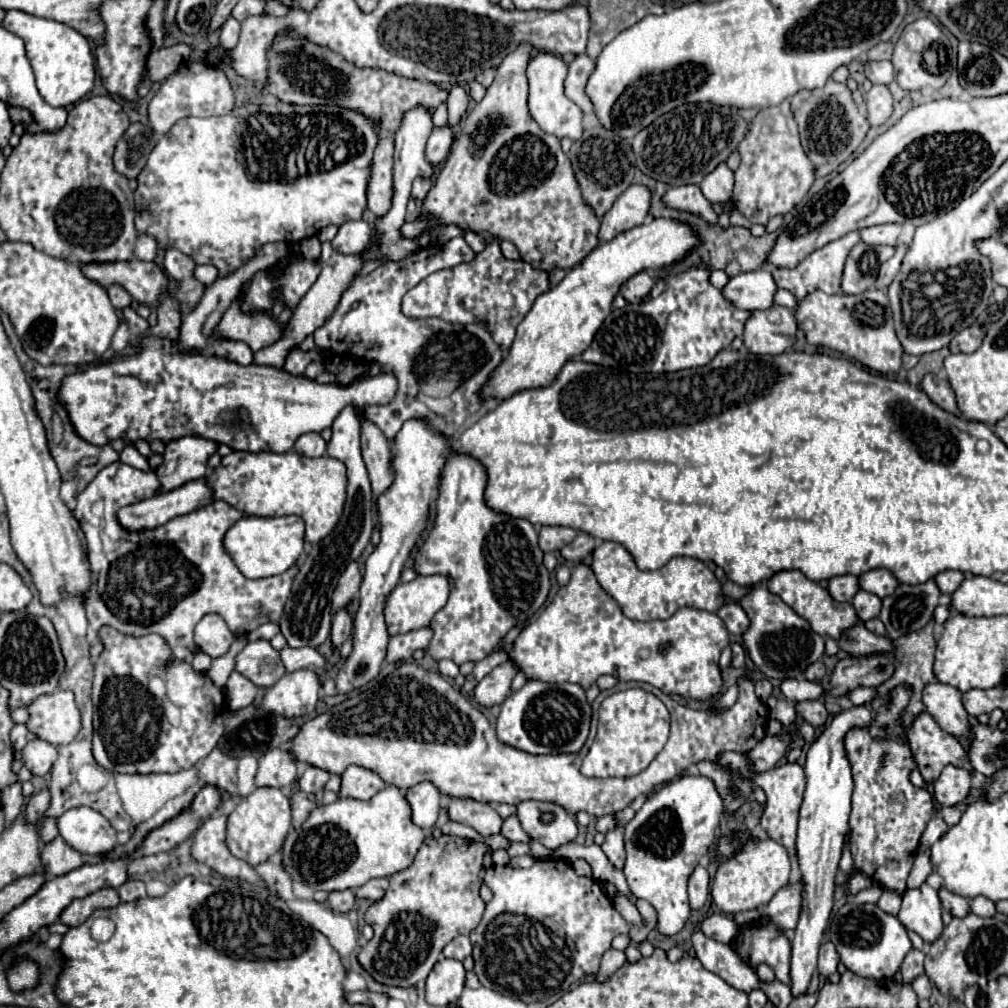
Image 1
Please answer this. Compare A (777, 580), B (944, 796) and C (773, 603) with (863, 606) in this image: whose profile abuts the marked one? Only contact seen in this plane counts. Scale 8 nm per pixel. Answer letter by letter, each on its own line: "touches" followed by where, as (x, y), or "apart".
A: touches (854, 612)
B: apart
C: apart

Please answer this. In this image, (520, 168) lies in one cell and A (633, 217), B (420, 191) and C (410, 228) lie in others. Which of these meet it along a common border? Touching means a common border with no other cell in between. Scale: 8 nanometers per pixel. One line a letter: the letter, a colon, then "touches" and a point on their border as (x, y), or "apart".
A: touches (598, 231)
B: touches (429, 189)
C: touches (423, 229)

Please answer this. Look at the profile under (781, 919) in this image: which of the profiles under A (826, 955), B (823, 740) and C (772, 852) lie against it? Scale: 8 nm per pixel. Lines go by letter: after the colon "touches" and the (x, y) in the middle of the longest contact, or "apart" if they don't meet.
A: apart
B: touches (801, 903)
C: touches (774, 894)

